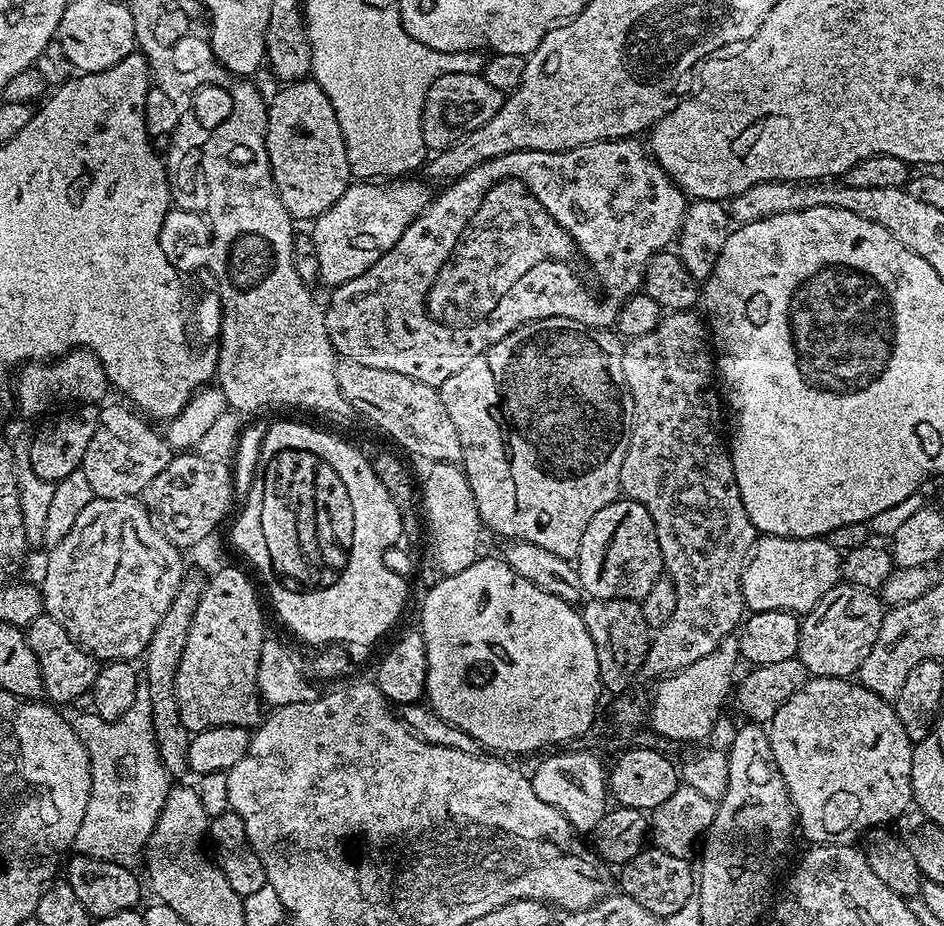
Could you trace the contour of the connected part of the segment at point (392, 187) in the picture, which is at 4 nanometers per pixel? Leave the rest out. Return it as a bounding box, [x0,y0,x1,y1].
[311,178,433,286]

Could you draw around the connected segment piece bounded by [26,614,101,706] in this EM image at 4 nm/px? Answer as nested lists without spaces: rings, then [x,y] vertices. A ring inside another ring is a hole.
[[[42,614],[34,618],[32,624],[27,625],[26,639],[34,658],[38,660],[40,680],[44,684],[43,695],[53,705],[64,706],[80,695],[91,693],[94,678],[100,673],[101,665],[95,656],[88,653],[87,648],[81,648],[68,631],[64,629],[52,616]]]

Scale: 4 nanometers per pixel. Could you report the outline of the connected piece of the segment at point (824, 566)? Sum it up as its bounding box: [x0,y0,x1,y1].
[740,535,841,614]

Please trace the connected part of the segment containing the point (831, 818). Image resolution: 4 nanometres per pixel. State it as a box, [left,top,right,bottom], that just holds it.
[766,676,914,845]

